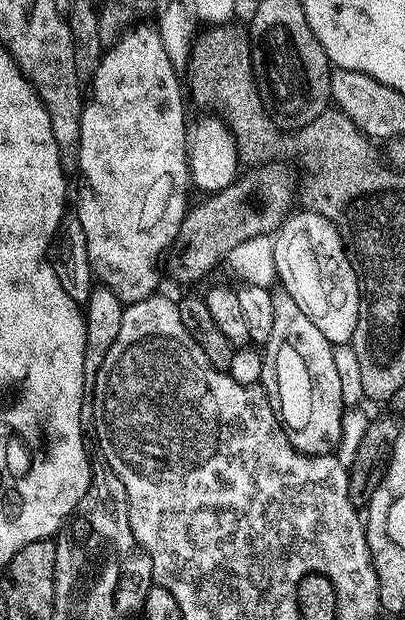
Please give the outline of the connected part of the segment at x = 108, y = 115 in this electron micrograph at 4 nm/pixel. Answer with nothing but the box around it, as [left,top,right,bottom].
[75,24,191,304]

